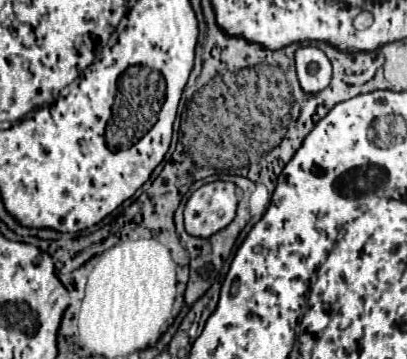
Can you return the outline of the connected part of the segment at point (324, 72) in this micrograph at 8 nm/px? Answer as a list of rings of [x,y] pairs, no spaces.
[[[313,45],[299,47],[295,51],[295,67],[299,83],[307,93],[317,93],[331,81],[331,61],[321,49]]]

